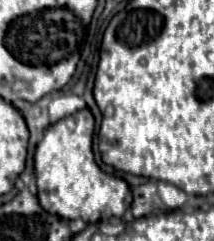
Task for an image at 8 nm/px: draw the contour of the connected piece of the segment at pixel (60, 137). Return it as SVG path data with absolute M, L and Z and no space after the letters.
M83 108L71 116L61 118L59 122L51 124L43 134L43 140L37 144L37 150L35 150L35 178L37 178L37 188L39 188L37 196L39 196L39 204L49 214L61 216L65 220L81 218L83 222L97 222L97 220L103 220L109 216L121 218L123 212L129 208L129 204L131 204L129 184L123 178L103 172L93 158L93 146L91 146L93 130L95 130L95 118L89 108Z

